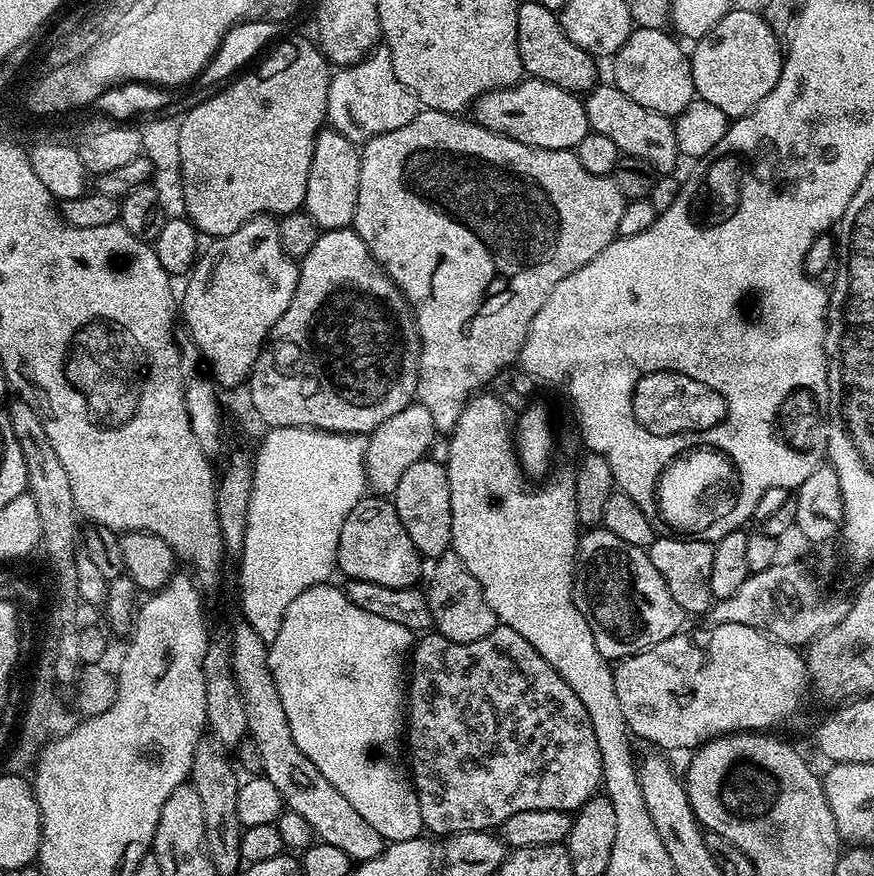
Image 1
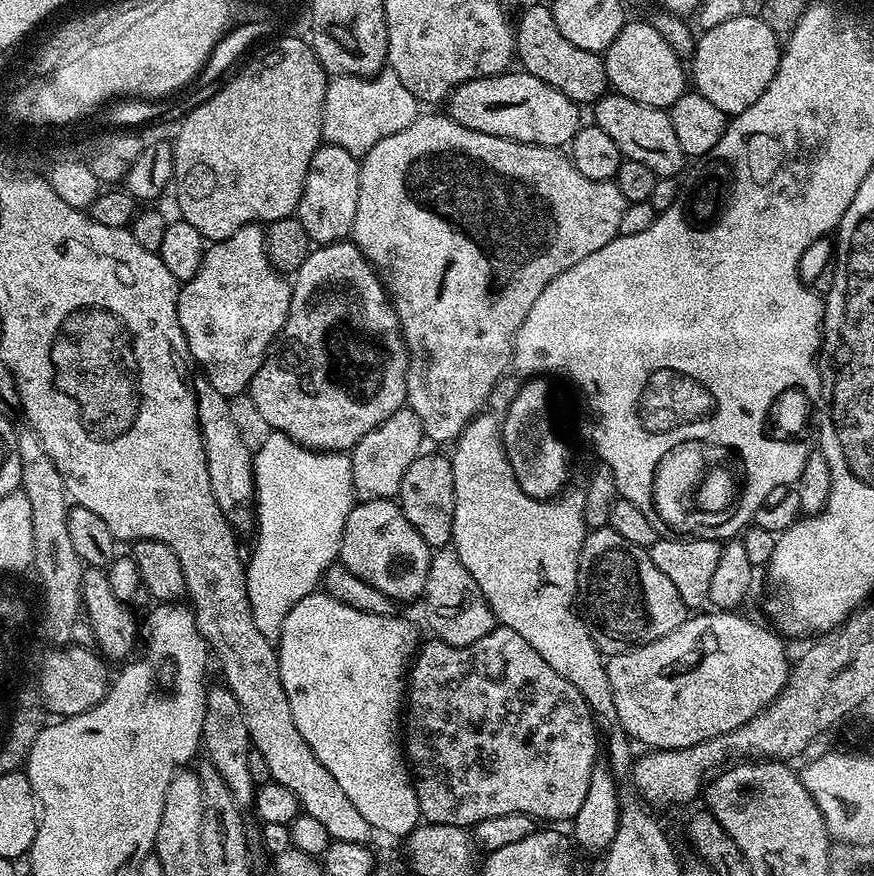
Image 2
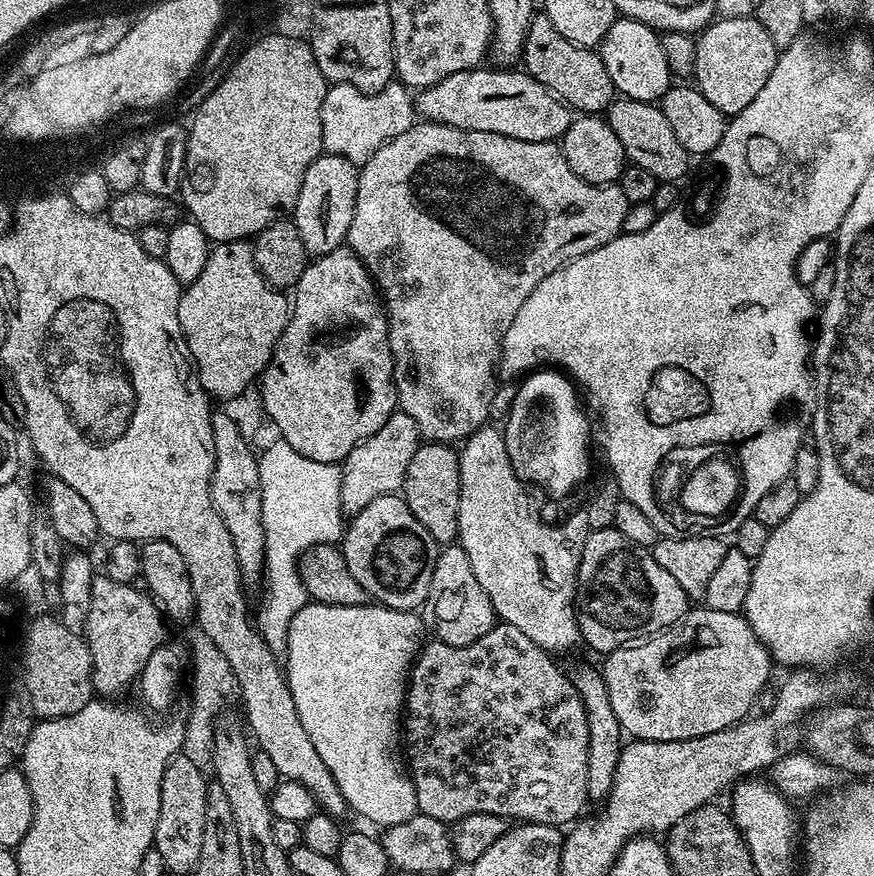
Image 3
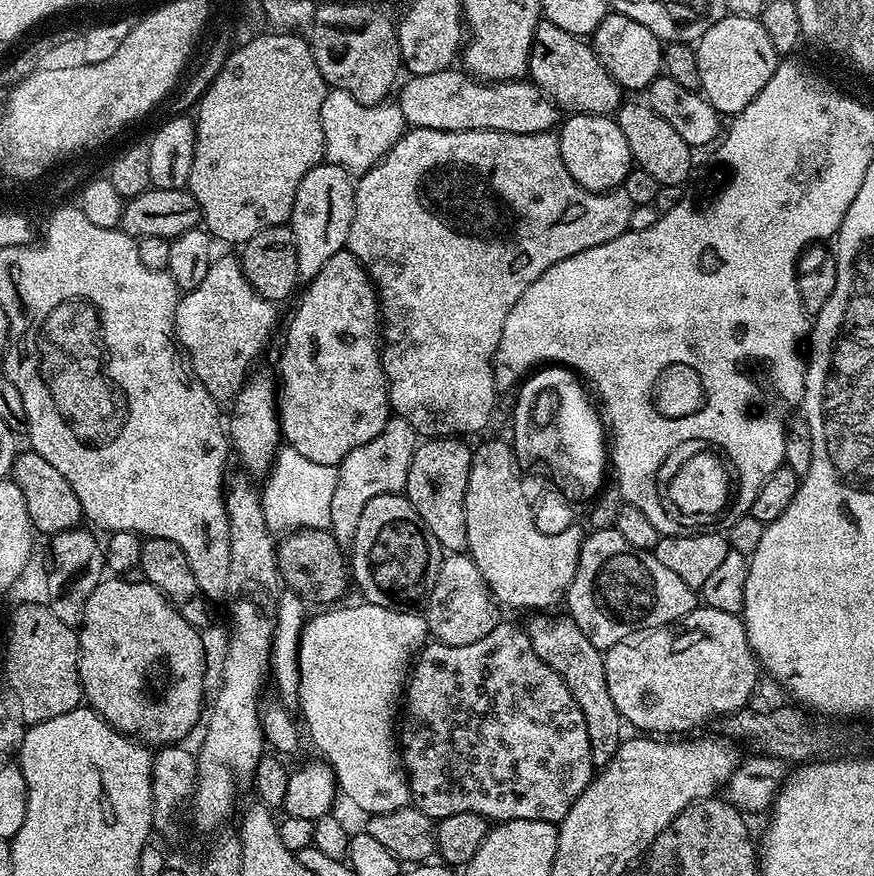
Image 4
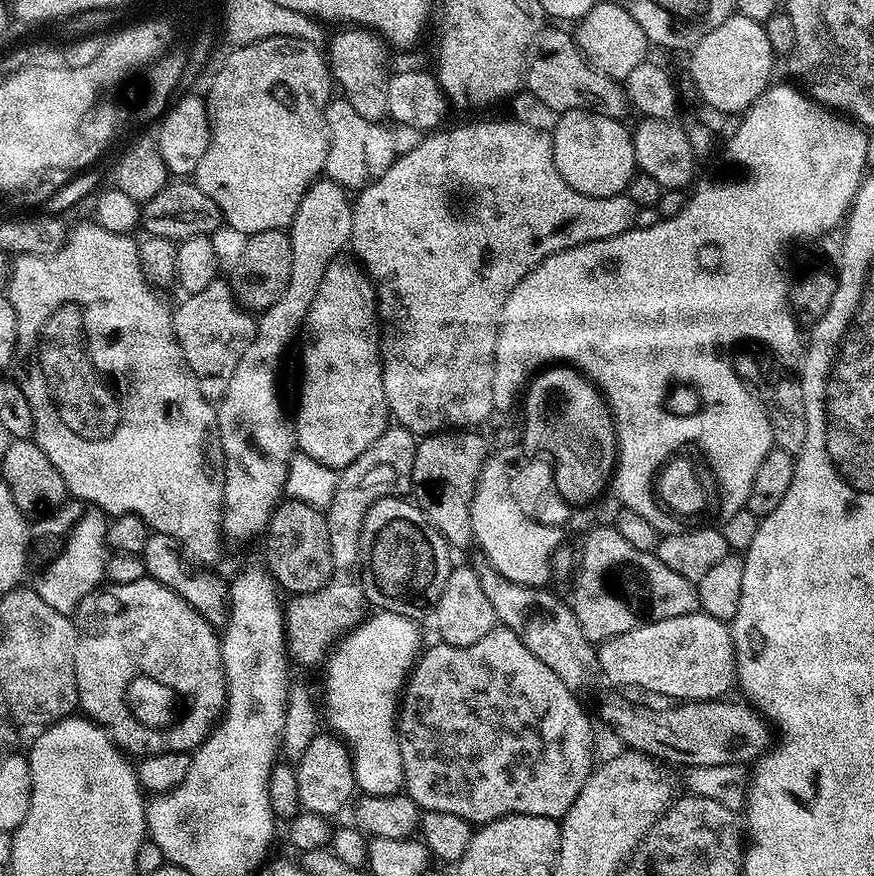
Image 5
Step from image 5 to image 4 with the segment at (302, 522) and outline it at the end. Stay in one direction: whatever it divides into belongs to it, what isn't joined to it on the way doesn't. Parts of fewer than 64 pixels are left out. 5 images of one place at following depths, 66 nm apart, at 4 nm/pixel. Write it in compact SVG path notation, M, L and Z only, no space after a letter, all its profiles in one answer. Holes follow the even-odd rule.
M297 528L287 533L277 545L276 565L280 571L281 581L297 596L305 601L320 604L316 606L332 606L348 592L350 588L350 564L346 559L345 549L335 540L328 528Z

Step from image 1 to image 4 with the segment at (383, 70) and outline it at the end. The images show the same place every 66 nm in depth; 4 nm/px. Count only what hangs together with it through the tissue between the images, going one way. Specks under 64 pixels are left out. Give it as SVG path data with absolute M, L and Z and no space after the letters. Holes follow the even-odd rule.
M333 87L322 102L322 130L324 131L324 160L337 164L349 174L369 172L376 163L404 136L406 125L399 103L383 102L363 105L343 90Z

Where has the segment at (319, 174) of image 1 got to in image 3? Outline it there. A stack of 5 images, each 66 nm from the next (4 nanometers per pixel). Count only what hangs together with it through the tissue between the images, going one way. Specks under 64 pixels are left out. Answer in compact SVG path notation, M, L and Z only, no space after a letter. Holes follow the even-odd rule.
M321 154L314 162L310 162L310 166L304 172L302 178L302 186L298 190L298 202L294 209L294 221L298 234L302 234L302 246L306 246L309 257L315 258L318 256L325 256L333 252L335 248L341 247L348 239L348 231L350 230L350 222L354 222L354 206L356 205L356 199L358 198L358 168L357 165L352 164L346 158L341 156L329 156L327 154Z

